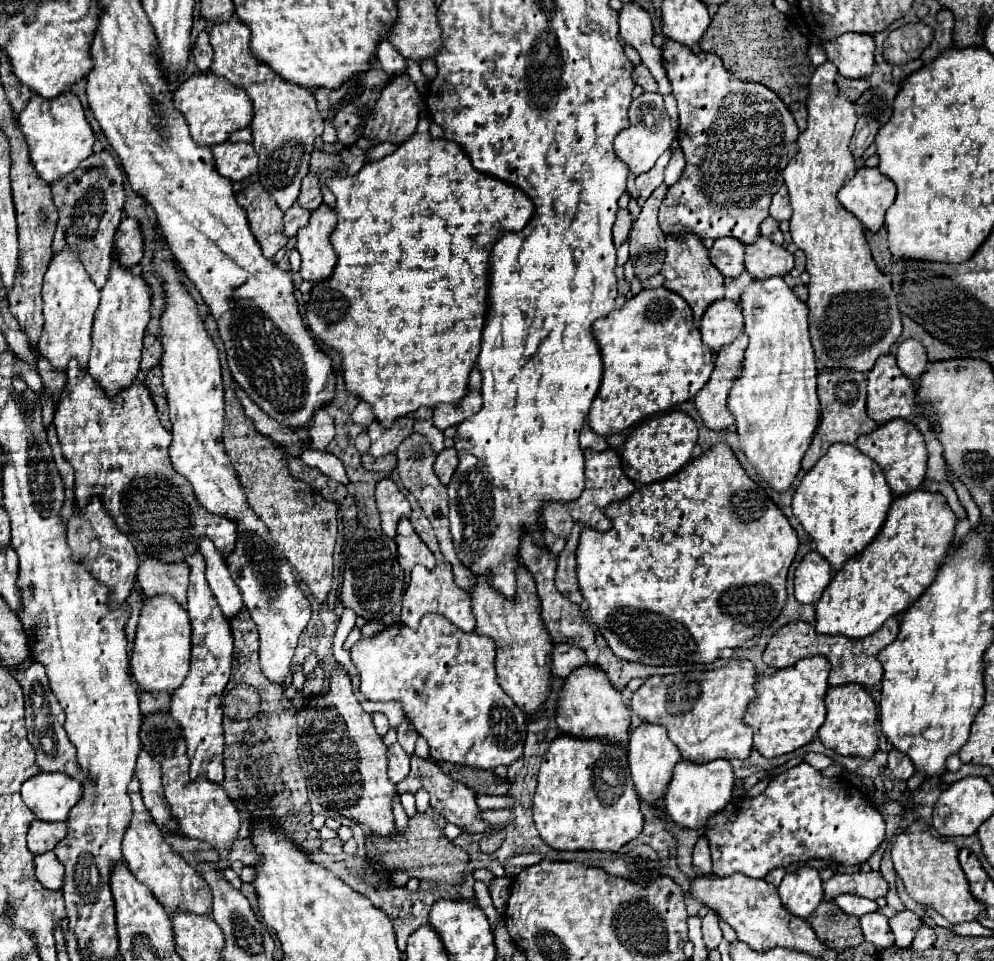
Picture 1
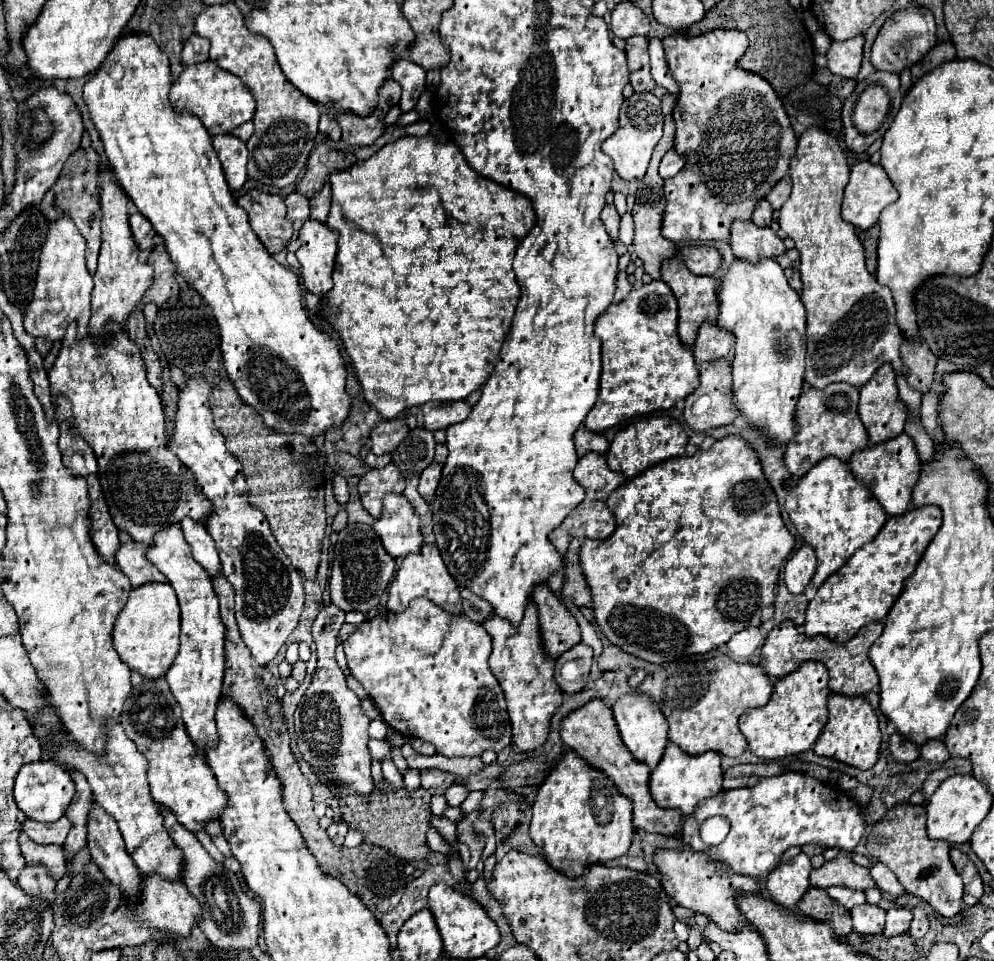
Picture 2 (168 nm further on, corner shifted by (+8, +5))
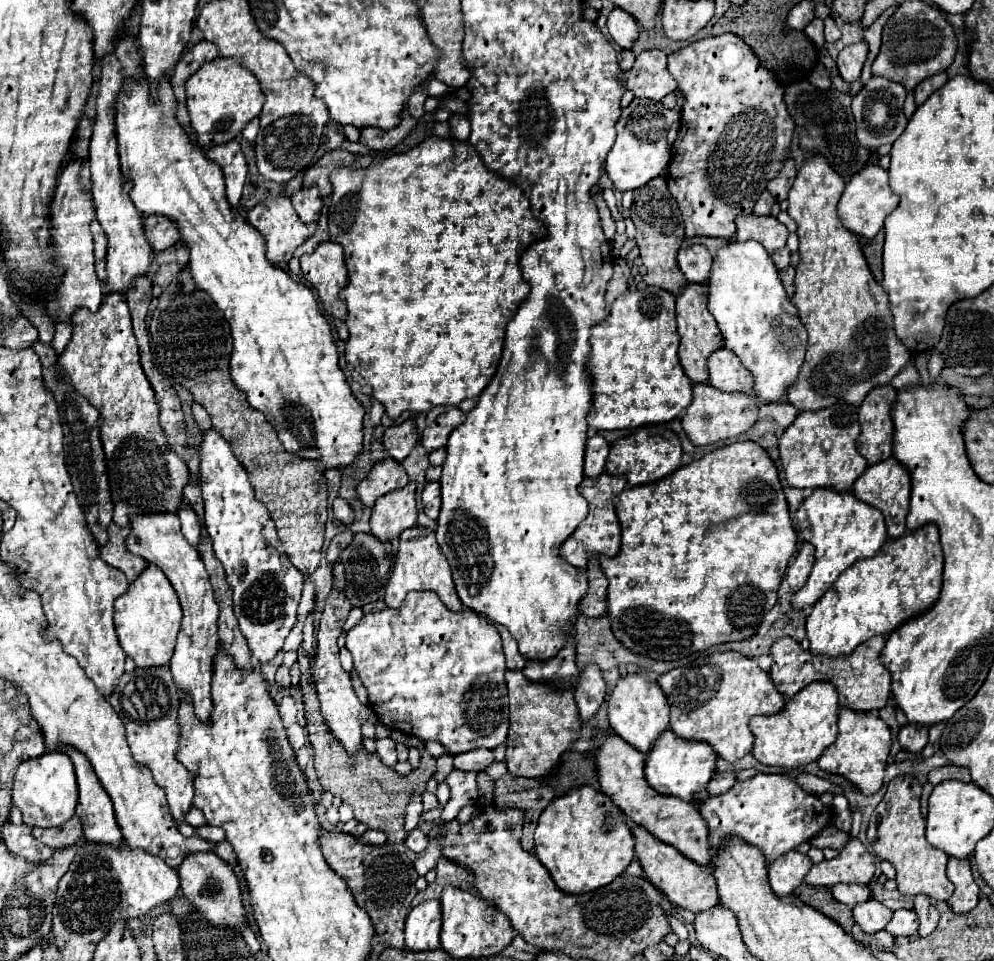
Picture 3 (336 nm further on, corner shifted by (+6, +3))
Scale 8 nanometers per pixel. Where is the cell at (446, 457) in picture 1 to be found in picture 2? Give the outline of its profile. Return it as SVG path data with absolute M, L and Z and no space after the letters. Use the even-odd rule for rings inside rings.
M431 462L423 472L421 472L421 478L419 478L419 494L425 502L431 502L433 496L435 496L435 490L437 490L437 484L439 484L439 478L441 478L441 464L437 462Z

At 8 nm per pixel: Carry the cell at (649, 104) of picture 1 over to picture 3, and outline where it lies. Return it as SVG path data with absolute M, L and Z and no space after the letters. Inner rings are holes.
M643 100L639 106L635 106L635 112L629 110L625 114L625 118L619 122L617 140L609 150L607 162L605 162L605 170L617 190L621 192L635 190L661 174L661 170L669 164L669 158L671 158L669 146L665 142L665 134L673 122L675 122L673 112L663 108L661 102L653 102L653 100ZM637 112L643 112L643 114L637 114Z

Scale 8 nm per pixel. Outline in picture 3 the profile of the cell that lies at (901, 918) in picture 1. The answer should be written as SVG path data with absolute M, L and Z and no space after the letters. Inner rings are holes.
M895 910L885 930L891 936L911 936L917 932L917 914L913 910Z

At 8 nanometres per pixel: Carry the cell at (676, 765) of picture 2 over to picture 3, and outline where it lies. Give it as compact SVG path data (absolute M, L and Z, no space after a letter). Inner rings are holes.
M667 730L667 734L663 734L661 740L657 740L657 746L653 746L653 750L645 760L645 778L649 786L659 794L683 798L699 806L709 796L707 784L715 774L715 762L717 762L717 754L711 750L709 744L687 742L677 738L671 730Z

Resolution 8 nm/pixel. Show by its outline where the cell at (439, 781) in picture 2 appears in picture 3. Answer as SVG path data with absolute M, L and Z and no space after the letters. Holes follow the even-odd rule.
M443 754L443 756L437 758L437 770L435 770L433 778L441 784L441 782L445 782L445 778L449 776L451 770L453 770L453 756L451 754Z

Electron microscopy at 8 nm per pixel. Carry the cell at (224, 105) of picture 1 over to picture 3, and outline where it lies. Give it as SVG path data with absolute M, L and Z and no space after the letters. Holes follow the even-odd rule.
M217 58L209 64L203 64L185 82L185 90L191 128L197 132L197 140L205 148L217 142L229 142L237 138L237 134L247 126L247 122L259 116L265 100L257 78L231 58Z

